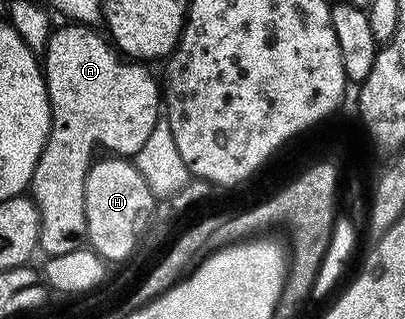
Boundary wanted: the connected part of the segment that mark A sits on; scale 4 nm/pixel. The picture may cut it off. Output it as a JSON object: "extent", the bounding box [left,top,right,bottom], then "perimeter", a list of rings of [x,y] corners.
{"extent":[30,22,162,256],"perimeter":[[[74,22],[64,26],[68,27],[57,26],[53,30],[42,52],[42,70],[52,110],[52,124],[30,184],[30,198],[36,202],[40,214],[39,250],[44,251],[45,256],[70,253],[85,246],[88,230],[84,186],[88,168],[92,166],[97,154],[96,146],[100,139],[108,135],[108,123],[112,123],[113,129],[124,135],[136,135],[134,143],[139,148],[150,141],[150,133],[154,133],[157,123],[162,119],[162,87],[157,76],[155,79],[144,68],[147,66],[143,62],[129,61],[118,53],[117,48],[103,34],[100,36],[91,26]]]}

